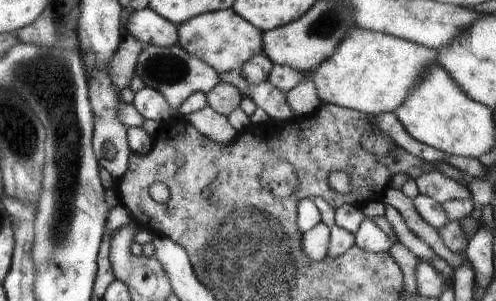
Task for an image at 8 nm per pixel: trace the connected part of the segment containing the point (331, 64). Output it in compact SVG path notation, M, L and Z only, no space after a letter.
M356 27L352 28L352 32L348 32L348 36L336 46L332 56L328 60L324 60L318 68L312 68L310 72L300 72L295 68L273 64L268 80L280 92L288 92L294 86L298 86L302 80L310 78L316 84L318 98L322 103L332 103L373 116L380 113L394 113L394 110L408 98L410 88L414 88L418 84L420 76L424 76L424 72L428 70L428 64L439 64L438 49L428 48L392 35Z

